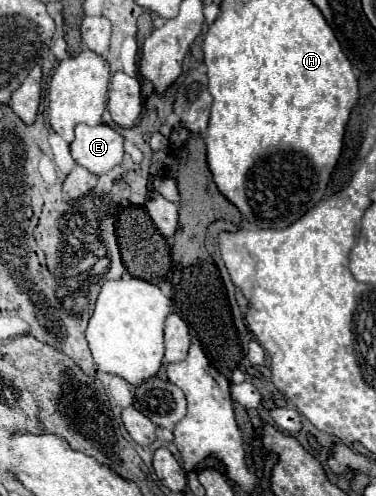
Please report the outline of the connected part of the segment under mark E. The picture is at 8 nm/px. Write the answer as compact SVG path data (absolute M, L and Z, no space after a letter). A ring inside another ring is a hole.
M77 125L75 127L75 139L71 141L71 155L77 161L77 165L85 167L93 175L101 175L109 169L113 169L123 159L123 137L115 133L109 125Z

